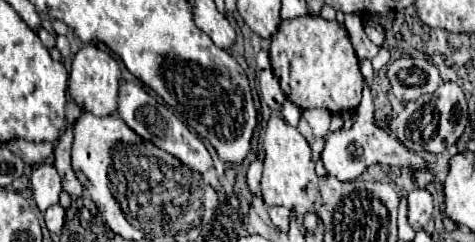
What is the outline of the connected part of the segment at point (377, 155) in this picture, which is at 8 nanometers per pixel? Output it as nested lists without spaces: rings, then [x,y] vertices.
[[[367,81],[363,83],[363,99],[357,107],[355,119],[351,129],[339,129],[327,135],[325,141],[325,149],[321,153],[323,165],[327,169],[329,175],[337,177],[339,181],[355,181],[367,167],[371,167],[373,163],[387,163],[387,165],[399,165],[399,167],[409,167],[409,169],[421,169],[427,167],[425,159],[417,157],[415,153],[407,151],[403,147],[403,143],[399,143],[395,137],[391,137],[385,129],[377,127],[375,117],[373,117],[373,95],[371,95],[371,87],[367,85]]]

